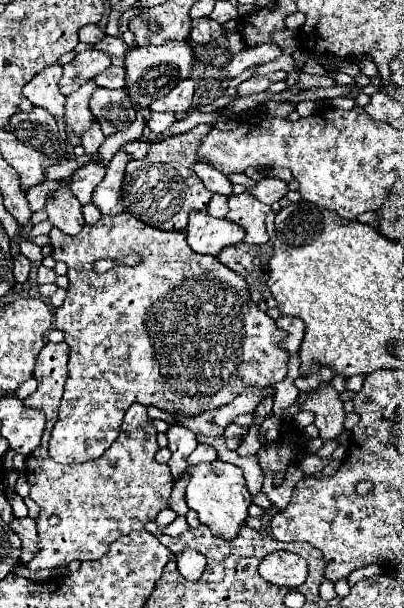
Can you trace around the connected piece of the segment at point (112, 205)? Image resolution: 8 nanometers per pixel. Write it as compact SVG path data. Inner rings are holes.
M123 148L115 152L111 162L107 164L107 174L101 180L101 184L93 192L93 204L99 208L101 214L115 216L123 212L123 202L121 202L121 182L125 174L125 164L131 160Z

